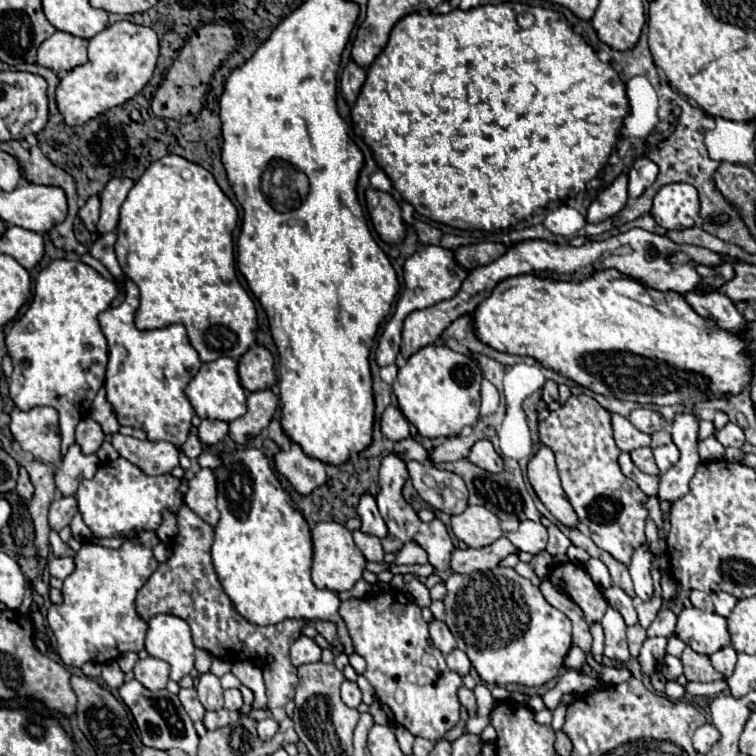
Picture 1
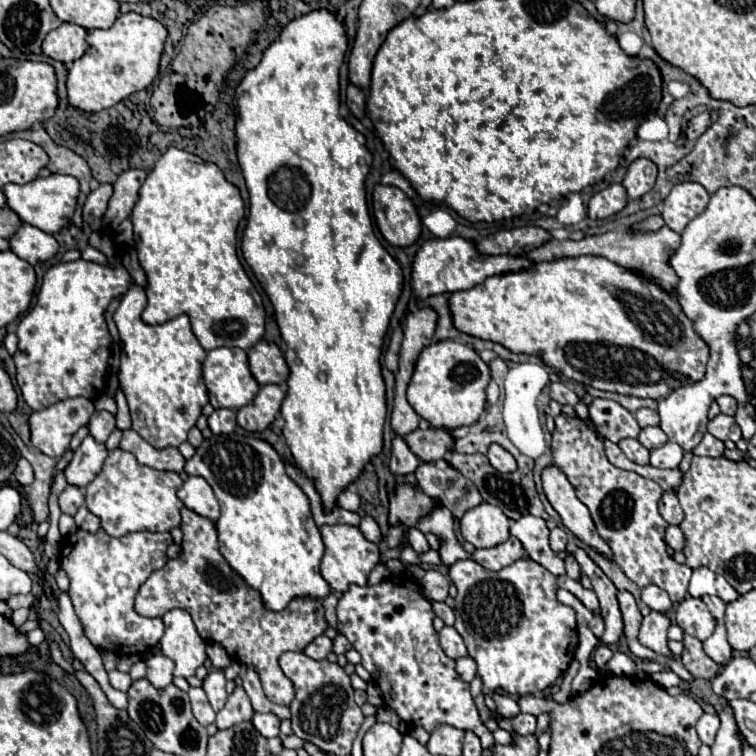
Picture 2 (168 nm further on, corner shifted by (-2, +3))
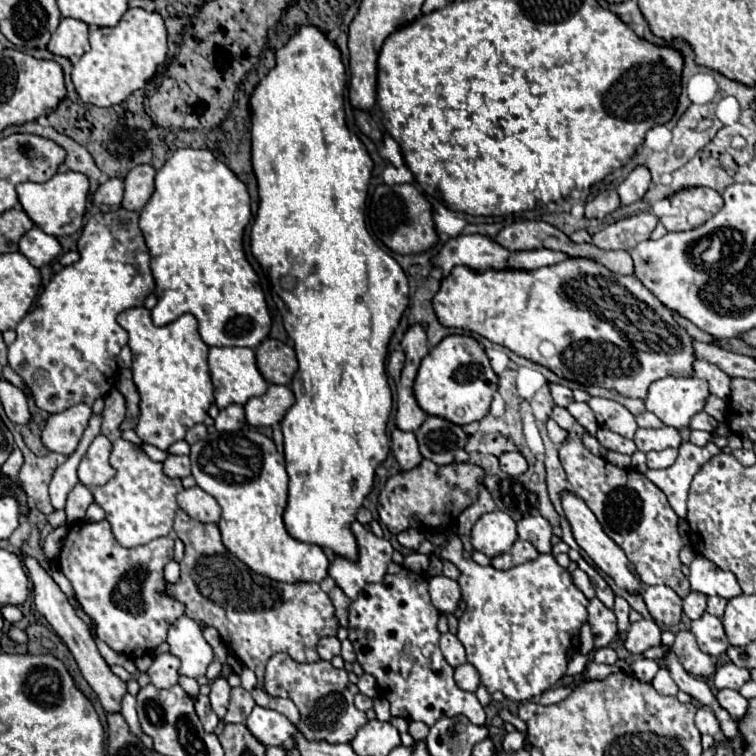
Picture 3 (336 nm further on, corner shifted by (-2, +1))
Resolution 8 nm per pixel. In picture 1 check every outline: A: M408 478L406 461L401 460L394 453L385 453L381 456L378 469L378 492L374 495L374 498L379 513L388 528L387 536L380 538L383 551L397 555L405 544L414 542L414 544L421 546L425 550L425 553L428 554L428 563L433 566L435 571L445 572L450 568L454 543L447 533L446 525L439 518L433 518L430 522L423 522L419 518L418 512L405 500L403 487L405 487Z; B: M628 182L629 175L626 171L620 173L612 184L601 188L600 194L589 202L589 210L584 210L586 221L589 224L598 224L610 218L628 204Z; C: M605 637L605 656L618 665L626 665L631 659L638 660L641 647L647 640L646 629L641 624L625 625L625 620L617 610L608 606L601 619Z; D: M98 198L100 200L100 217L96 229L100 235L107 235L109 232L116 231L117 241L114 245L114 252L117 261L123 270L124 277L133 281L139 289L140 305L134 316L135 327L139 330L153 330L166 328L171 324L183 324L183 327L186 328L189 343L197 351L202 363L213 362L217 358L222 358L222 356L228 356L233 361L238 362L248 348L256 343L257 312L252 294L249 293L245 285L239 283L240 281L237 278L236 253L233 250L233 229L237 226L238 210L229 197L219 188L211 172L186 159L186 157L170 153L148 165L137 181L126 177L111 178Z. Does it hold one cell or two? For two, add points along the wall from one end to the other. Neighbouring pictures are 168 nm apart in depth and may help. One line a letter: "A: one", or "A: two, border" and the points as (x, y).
A: one
B: one
C: two, border (626, 627), (625, 638), (629, 654), (632, 658)
D: two, border (134, 181), (120, 205), (118, 222), (115, 226), (116, 230)

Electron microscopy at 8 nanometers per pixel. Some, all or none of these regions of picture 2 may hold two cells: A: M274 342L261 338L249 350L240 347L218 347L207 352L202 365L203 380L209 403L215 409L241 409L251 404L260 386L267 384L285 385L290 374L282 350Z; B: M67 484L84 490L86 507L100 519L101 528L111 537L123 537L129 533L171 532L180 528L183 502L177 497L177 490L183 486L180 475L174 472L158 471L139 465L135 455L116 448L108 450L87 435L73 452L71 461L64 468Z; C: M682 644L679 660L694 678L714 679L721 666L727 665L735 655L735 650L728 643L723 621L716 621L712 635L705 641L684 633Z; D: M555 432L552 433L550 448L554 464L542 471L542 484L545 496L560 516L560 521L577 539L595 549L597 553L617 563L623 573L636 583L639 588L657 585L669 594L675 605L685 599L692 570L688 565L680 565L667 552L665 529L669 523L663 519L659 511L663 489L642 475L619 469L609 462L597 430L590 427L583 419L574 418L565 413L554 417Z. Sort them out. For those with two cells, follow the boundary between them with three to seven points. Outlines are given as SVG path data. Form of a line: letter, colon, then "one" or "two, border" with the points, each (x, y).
A: two, border (246, 350), (250, 373), (259, 386)
B: two, border (108, 450), (100, 471), (84, 489)
C: two, border (702, 642), (702, 650), (720, 666)
D: two, border (554, 463), (572, 486), (576, 496), (588, 509), (596, 532), (611, 550), (613, 559)

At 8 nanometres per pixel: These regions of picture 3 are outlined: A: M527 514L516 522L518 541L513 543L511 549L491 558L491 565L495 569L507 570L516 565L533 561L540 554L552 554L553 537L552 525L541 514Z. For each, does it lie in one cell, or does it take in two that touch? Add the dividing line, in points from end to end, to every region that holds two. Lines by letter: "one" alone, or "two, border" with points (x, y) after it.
A: two, border (518, 540), (526, 540), (539, 554)

